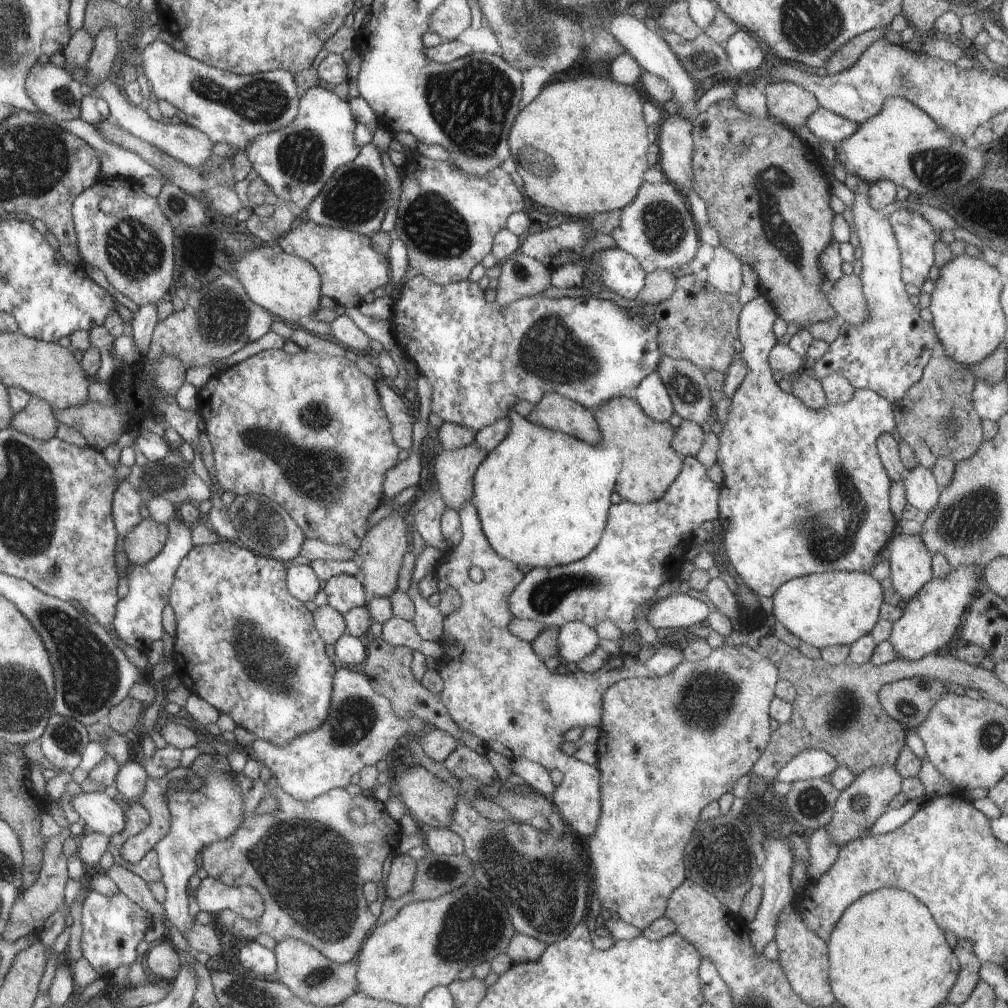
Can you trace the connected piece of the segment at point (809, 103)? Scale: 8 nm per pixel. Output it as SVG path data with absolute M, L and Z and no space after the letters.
M788 82L768 84L766 88L768 113L781 124L806 126L812 114L820 107L814 94L807 89Z

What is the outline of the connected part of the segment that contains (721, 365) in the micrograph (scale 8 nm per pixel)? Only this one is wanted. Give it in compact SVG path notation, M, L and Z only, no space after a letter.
M683 271L676 278L676 288L672 298L655 306L654 322L658 328L659 347L663 355L672 359L685 359L698 366L704 372L716 370L726 373L735 359L734 342L739 339L739 316L742 314L744 303L738 300L737 294L718 292L708 281L702 282L690 271Z

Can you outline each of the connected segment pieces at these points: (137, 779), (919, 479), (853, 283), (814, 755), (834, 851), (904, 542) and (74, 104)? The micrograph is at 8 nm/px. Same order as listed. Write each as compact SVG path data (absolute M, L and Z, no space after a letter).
M129 760L120 768L116 776L116 788L129 804L140 802L140 798L144 796L148 778L140 762Z
M916 466L904 477L907 504L918 509L922 517L930 514L938 506L941 488L938 487L931 470Z
M854 273L843 275L826 296L835 309L837 317L843 322L858 326L870 318L870 308L863 292L863 282Z
M819 749L804 750L796 754L787 764L771 779L772 782L789 782L797 785L803 780L829 778L838 768L837 761L827 752Z
M822 827L810 832L810 840L808 840L806 850L809 852L807 867L809 883L809 881L818 880L822 874L826 874L832 868L841 848L832 842L832 836L826 827Z
M898 534L890 549L890 579L894 590L903 599L903 603L915 599L919 592L934 577L931 571L934 554L924 544L923 538L914 534Z
M47 59L44 62L36 62L31 71L28 72L26 86L27 92L31 96L31 101L34 101L39 106L39 110L44 115L50 115L57 121L79 119L85 94L84 86L78 84L63 67L51 64Z

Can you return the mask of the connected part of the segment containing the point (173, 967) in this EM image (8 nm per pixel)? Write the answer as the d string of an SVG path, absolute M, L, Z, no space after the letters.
M168 937L155 942L146 953L144 966L151 977L167 979L172 982L182 969L182 960L174 950Z

